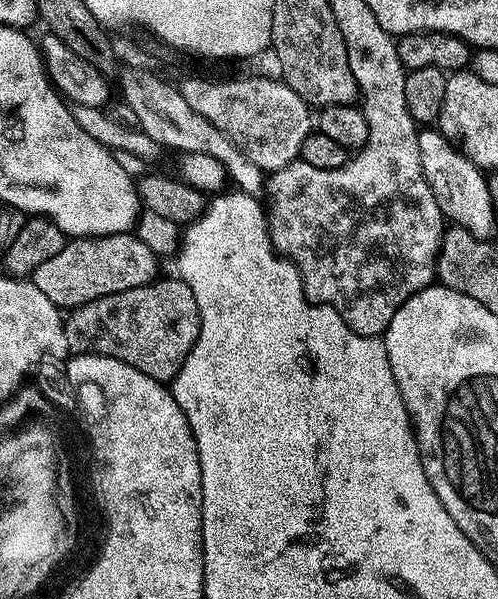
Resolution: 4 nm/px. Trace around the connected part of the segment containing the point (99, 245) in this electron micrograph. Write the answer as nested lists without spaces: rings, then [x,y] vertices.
[[[135,233],[72,237],[57,255],[50,257],[50,261],[38,265],[30,282],[42,289],[55,307],[71,309],[110,293],[145,287],[157,278],[156,270],[160,263],[149,245],[144,244]]]

